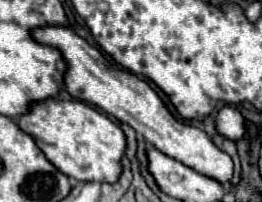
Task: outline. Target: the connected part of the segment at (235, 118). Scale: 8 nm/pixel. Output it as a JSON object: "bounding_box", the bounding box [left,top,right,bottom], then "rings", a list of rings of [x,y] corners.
{"bounding_box":[216,106,246,142],"rings":[[[224,106],[216,116],[216,132],[232,142],[238,142],[246,132],[242,114],[234,106]]]}

